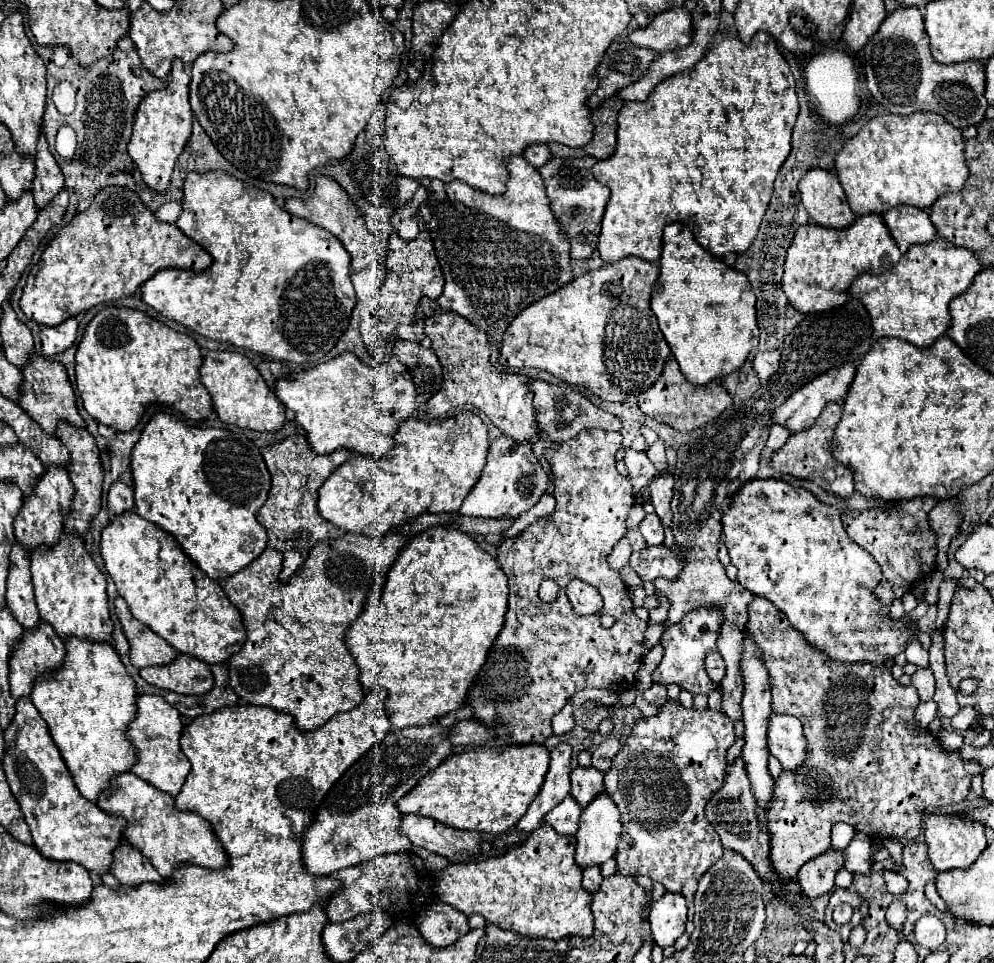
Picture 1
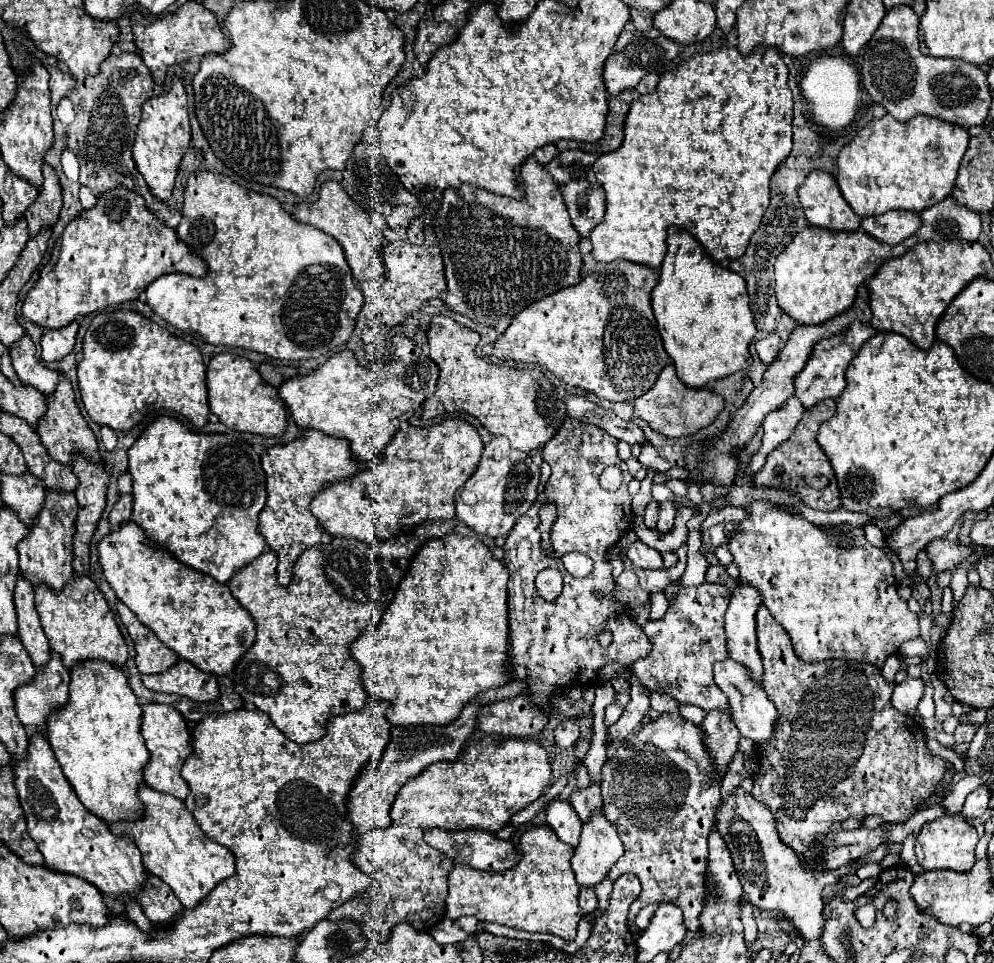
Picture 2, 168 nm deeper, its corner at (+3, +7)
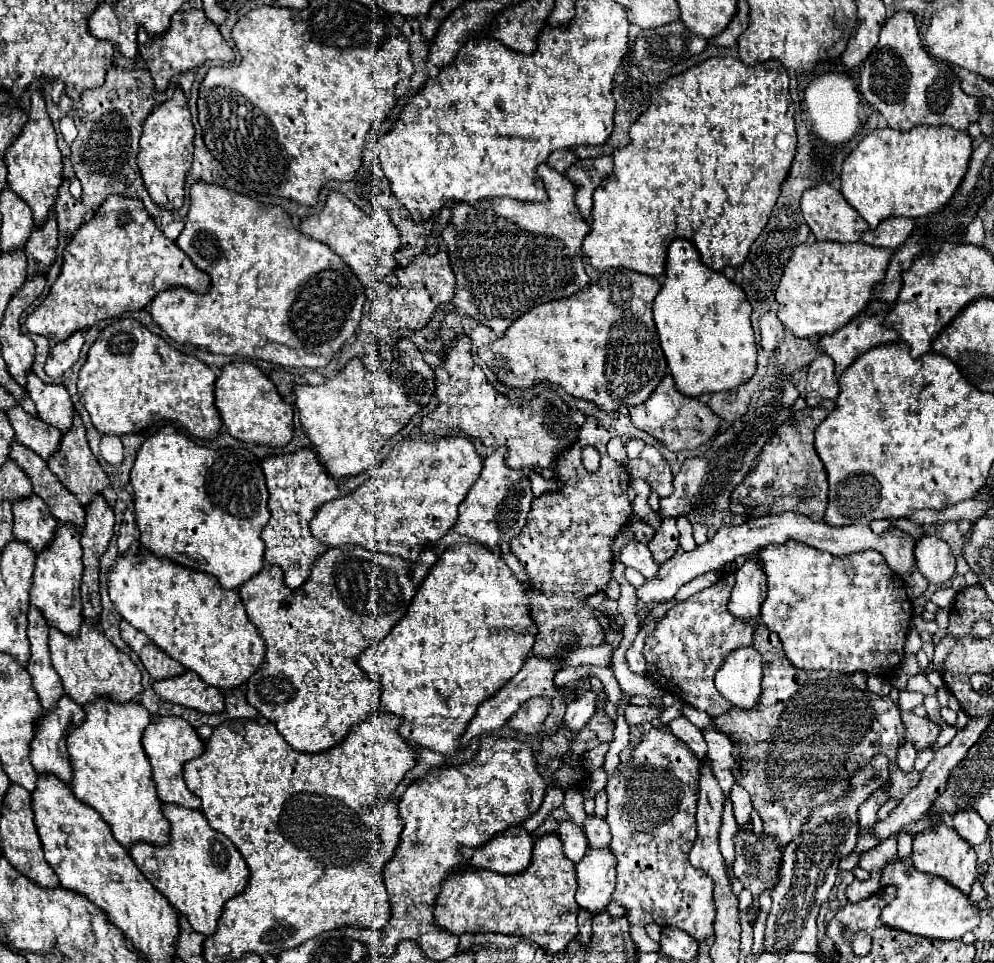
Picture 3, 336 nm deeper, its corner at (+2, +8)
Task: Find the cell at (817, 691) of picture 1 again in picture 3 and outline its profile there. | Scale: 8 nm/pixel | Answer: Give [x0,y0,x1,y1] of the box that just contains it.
[714,624,918,848]

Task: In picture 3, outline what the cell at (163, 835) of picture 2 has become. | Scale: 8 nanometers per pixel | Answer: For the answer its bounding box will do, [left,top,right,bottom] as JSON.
[130,804,250,936]

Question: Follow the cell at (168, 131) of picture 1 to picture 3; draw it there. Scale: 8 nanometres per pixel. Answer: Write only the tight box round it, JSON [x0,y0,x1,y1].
[138,88,194,210]

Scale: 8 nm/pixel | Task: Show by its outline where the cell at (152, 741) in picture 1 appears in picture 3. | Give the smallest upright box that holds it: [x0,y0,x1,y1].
[142,716,204,810]

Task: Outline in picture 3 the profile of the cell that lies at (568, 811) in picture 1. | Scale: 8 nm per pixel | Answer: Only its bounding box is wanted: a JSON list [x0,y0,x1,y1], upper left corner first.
[558,822,588,864]

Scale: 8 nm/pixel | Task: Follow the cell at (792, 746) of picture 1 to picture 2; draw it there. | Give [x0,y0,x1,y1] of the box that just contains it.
[715,659,779,745]

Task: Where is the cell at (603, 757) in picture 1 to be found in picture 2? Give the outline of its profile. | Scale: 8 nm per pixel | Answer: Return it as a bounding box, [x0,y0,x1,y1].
[609,673,649,741]

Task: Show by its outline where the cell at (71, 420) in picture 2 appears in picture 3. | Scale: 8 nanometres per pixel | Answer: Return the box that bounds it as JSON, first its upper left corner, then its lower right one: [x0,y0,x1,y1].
[48,414,116,508]

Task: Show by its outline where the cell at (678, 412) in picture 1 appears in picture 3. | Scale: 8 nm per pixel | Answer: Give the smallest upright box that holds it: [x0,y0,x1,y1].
[630,376,720,452]

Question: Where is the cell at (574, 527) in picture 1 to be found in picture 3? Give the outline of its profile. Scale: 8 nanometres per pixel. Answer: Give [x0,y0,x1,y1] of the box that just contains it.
[510,418,632,656]

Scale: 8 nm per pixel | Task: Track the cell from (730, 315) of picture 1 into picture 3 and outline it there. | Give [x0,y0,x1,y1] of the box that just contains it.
[654,238,756,398]

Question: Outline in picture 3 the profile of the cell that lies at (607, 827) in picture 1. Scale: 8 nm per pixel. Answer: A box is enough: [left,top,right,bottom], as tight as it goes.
[576,848,616,916]

